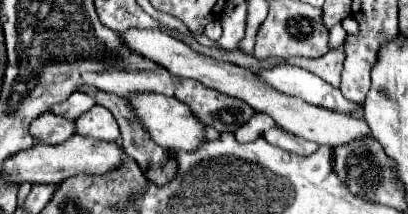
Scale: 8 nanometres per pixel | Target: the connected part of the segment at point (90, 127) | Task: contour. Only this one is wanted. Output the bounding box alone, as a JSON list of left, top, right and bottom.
[75,105,121,141]

